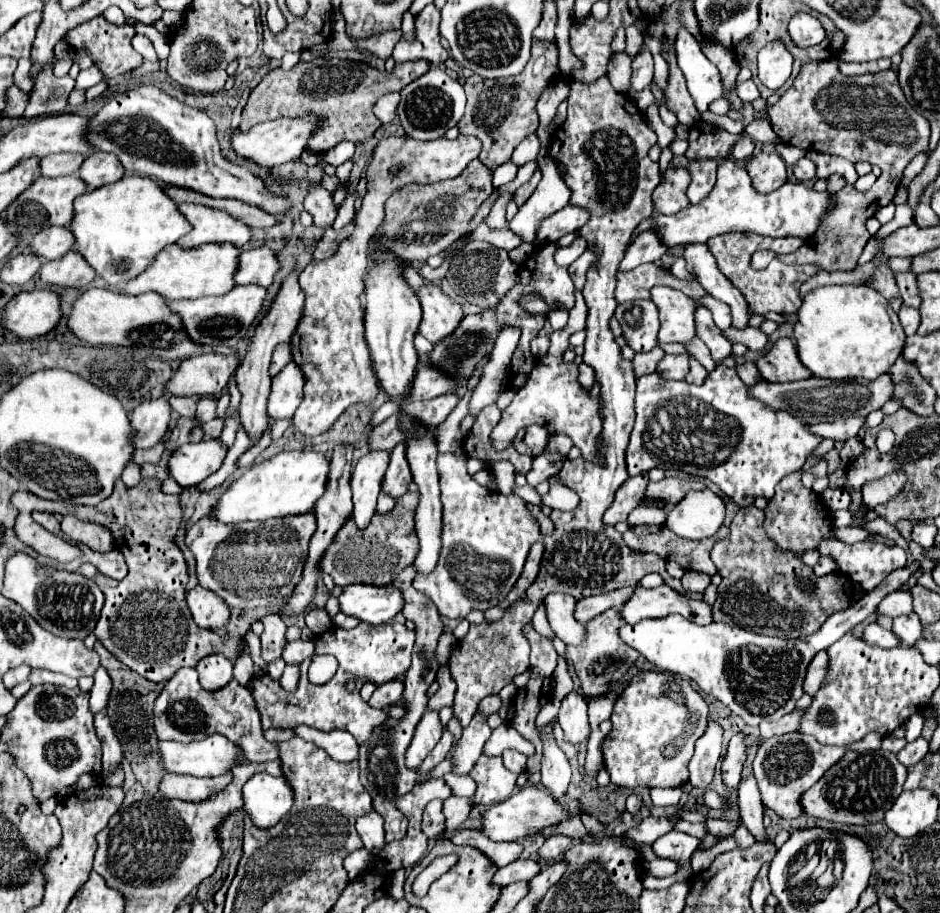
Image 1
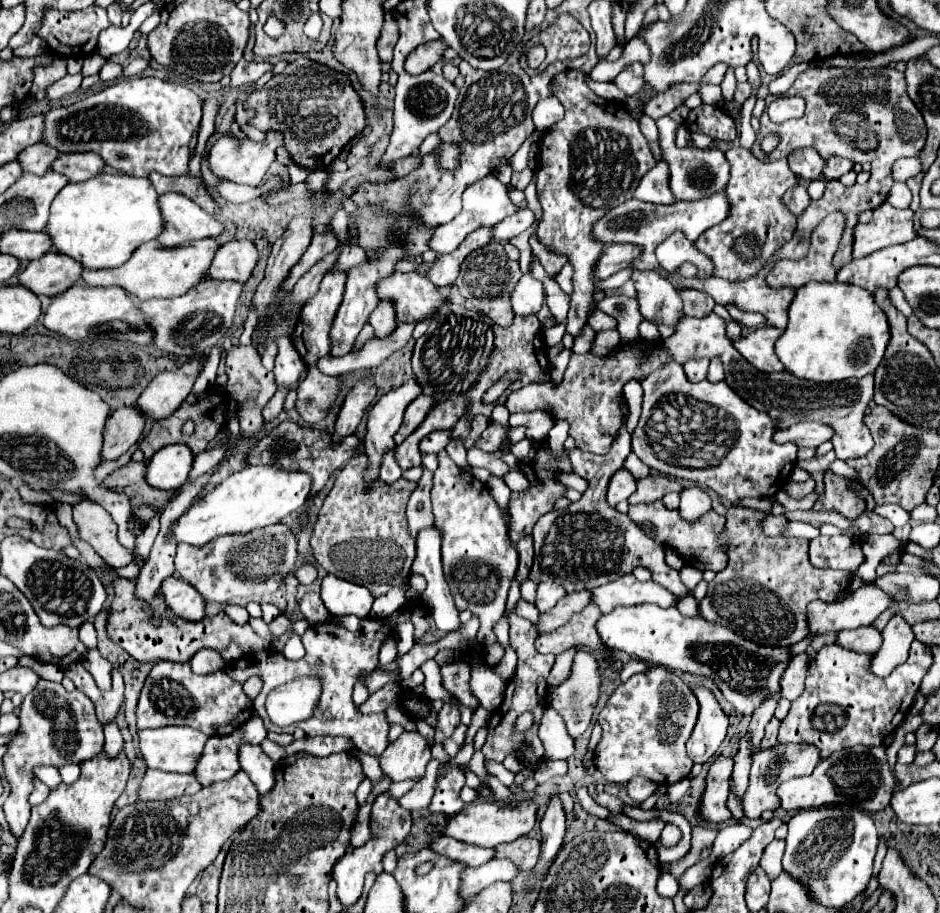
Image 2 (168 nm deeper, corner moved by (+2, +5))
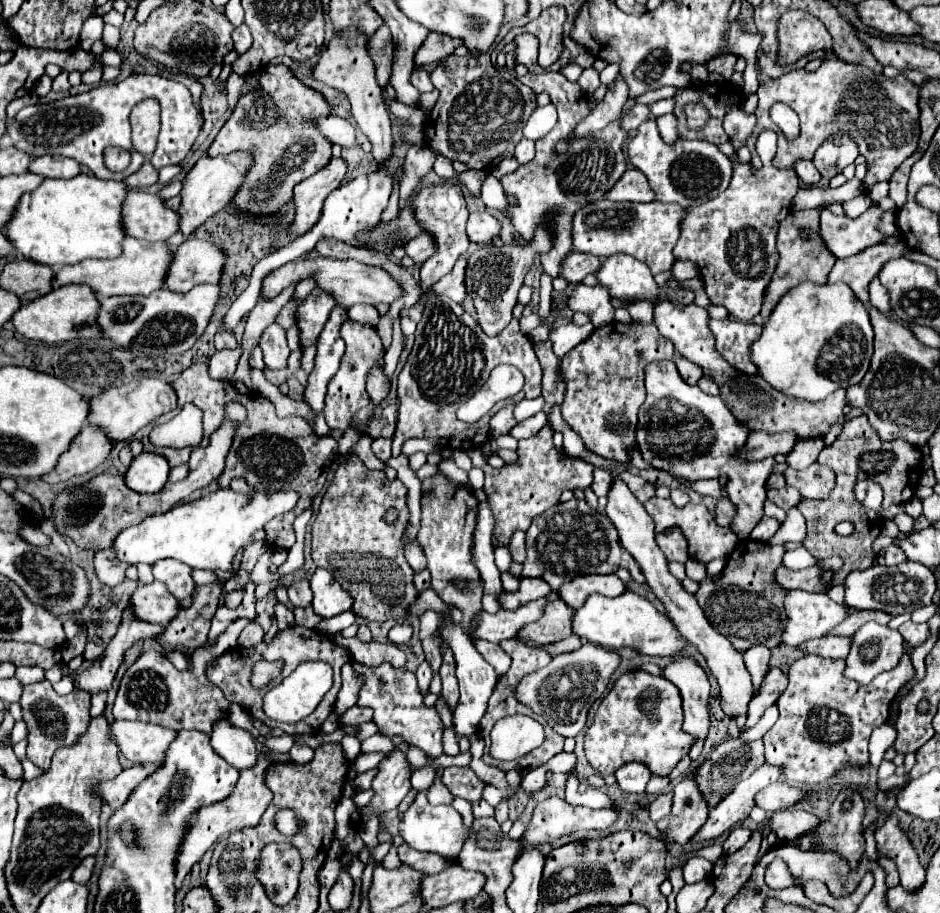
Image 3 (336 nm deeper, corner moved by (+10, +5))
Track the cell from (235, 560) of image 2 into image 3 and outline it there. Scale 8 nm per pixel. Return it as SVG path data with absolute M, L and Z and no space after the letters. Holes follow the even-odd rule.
M159 560L153 566L153 576L155 580L161 580L167 584L167 588L173 592L173 596L177 596L179 600L187 600L193 596L195 592L195 582L191 576L193 568L179 562L179 560Z

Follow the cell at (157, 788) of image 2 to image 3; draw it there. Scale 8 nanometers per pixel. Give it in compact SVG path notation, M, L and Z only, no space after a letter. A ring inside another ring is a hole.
M137 764L137 766L131 766L127 770L123 770L117 778L109 780L109 782L101 782L97 786L97 792L101 794L101 800L107 802L111 808L121 808L131 792L151 774L155 774L159 770L157 764Z

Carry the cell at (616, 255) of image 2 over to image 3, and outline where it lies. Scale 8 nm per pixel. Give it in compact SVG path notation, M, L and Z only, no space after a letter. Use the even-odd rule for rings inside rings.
M571 252L571 256L567 256L567 264L563 264L563 278L571 284L579 284L585 276L595 274L597 268L601 268L601 262L603 258L597 258L593 254Z

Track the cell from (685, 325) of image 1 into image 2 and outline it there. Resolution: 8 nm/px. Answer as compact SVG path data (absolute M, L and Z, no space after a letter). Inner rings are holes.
M635 270L631 274L631 280L637 288L637 300L639 300L639 312L645 320L653 324L677 324L683 316L683 304L679 292L673 288L669 280L659 276L659 272L643 272Z

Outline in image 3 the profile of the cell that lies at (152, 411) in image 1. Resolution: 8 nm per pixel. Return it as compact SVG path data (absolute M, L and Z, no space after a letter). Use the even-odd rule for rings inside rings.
M85 424L83 432L79 432L79 436L75 438L75 444L71 444L69 452L65 452L59 458L55 472L43 476L43 480L49 484L57 484L71 476L87 474L87 472L99 468L109 458L113 446L115 444L107 438L107 434L103 434L103 430Z

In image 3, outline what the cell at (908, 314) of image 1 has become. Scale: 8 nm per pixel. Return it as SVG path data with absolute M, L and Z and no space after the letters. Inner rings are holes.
M875 278L873 284L869 286L869 294L871 294L871 304L875 308L879 308L883 314L889 314L891 312L891 304L889 304L889 292L887 288L881 286L881 282Z

